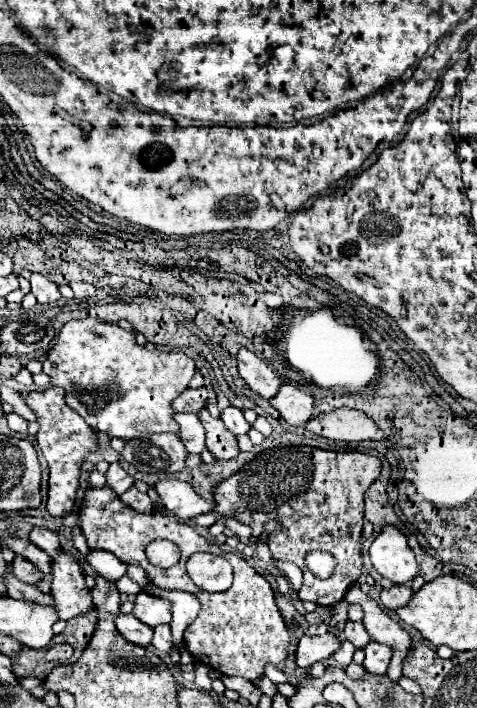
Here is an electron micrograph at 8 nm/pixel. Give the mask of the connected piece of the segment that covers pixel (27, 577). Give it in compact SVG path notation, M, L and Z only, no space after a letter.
M16 557L14 563L12 563L12 567L14 567L14 575L16 575L20 581L24 581L24 583L38 583L38 581L44 579L44 573L40 573L40 569L36 569L36 567L34 567L30 561L26 561L24 557Z

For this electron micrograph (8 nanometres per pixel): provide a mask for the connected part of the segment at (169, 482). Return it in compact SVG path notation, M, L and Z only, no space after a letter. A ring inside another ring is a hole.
M164 479L154 485L164 507L180 519L194 519L196 515L210 513L214 509L212 501L202 499L188 483L178 479Z

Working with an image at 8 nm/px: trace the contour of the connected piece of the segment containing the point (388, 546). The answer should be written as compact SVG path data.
M388 525L370 545L374 569L392 583L408 583L418 575L418 565L402 531Z

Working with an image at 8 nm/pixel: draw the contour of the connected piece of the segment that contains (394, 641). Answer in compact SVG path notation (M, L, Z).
M354 583L348 589L344 599L348 603L356 603L364 609L364 627L370 633L370 637L378 643L392 647L394 655L392 655L392 661L388 667L388 677L392 677L392 681L398 681L398 677L402 675L402 663L412 647L410 633L398 621L394 621L388 613L384 613L384 609L372 597L362 593L358 583Z

